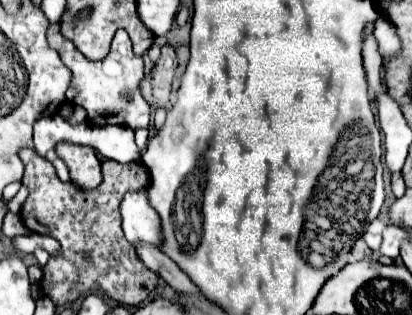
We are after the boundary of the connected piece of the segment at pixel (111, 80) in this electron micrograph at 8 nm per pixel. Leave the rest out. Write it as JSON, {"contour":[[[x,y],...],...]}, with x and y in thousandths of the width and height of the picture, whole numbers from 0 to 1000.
{"contour":[[[141,76],[117,89],[117,140],[146,171],[155,210],[175,229],[175,260],[160,286],[160,317],[180,337],[204,337],[214,381],[233,400],[286,394],[316,406],[354,406],[364,381],[364,337],[340,292],[340,260],[350,248],[350,197],[320,165],[316,114],[301,95],[286,95],[272,127],[272,152],[252,190],[218,197],[184,159],[184,146],[146,108]]]}

